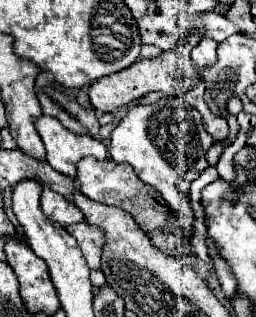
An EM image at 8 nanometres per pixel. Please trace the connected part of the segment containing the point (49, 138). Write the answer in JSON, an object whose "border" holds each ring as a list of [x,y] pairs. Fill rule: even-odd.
{"border":[[[43,114],[35,120],[35,128],[41,134],[49,166],[61,174],[75,178],[77,162],[85,156],[95,156],[97,160],[107,158],[107,148],[103,142],[91,138],[89,134],[73,134],[61,126],[57,118]]]}

